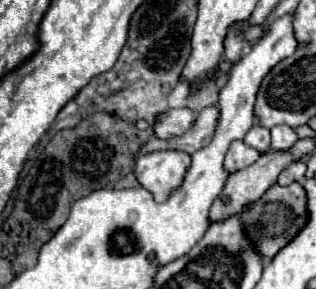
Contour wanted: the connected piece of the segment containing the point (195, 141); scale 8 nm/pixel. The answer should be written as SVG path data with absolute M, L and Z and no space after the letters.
M207 107L207 109L199 111L193 127L185 135L179 135L179 137L173 137L173 139L151 137L145 143L145 147L141 147L141 151L137 151L137 157L145 155L145 153L151 153L151 151L161 151L161 149L175 149L175 151L185 151L185 153L193 155L195 151L199 151L201 147L205 147L213 139L217 115L219 115L217 107Z

